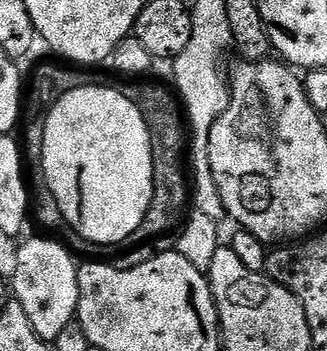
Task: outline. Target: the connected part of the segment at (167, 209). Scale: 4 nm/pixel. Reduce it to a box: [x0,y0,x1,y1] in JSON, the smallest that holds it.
[135,83,190,239]

